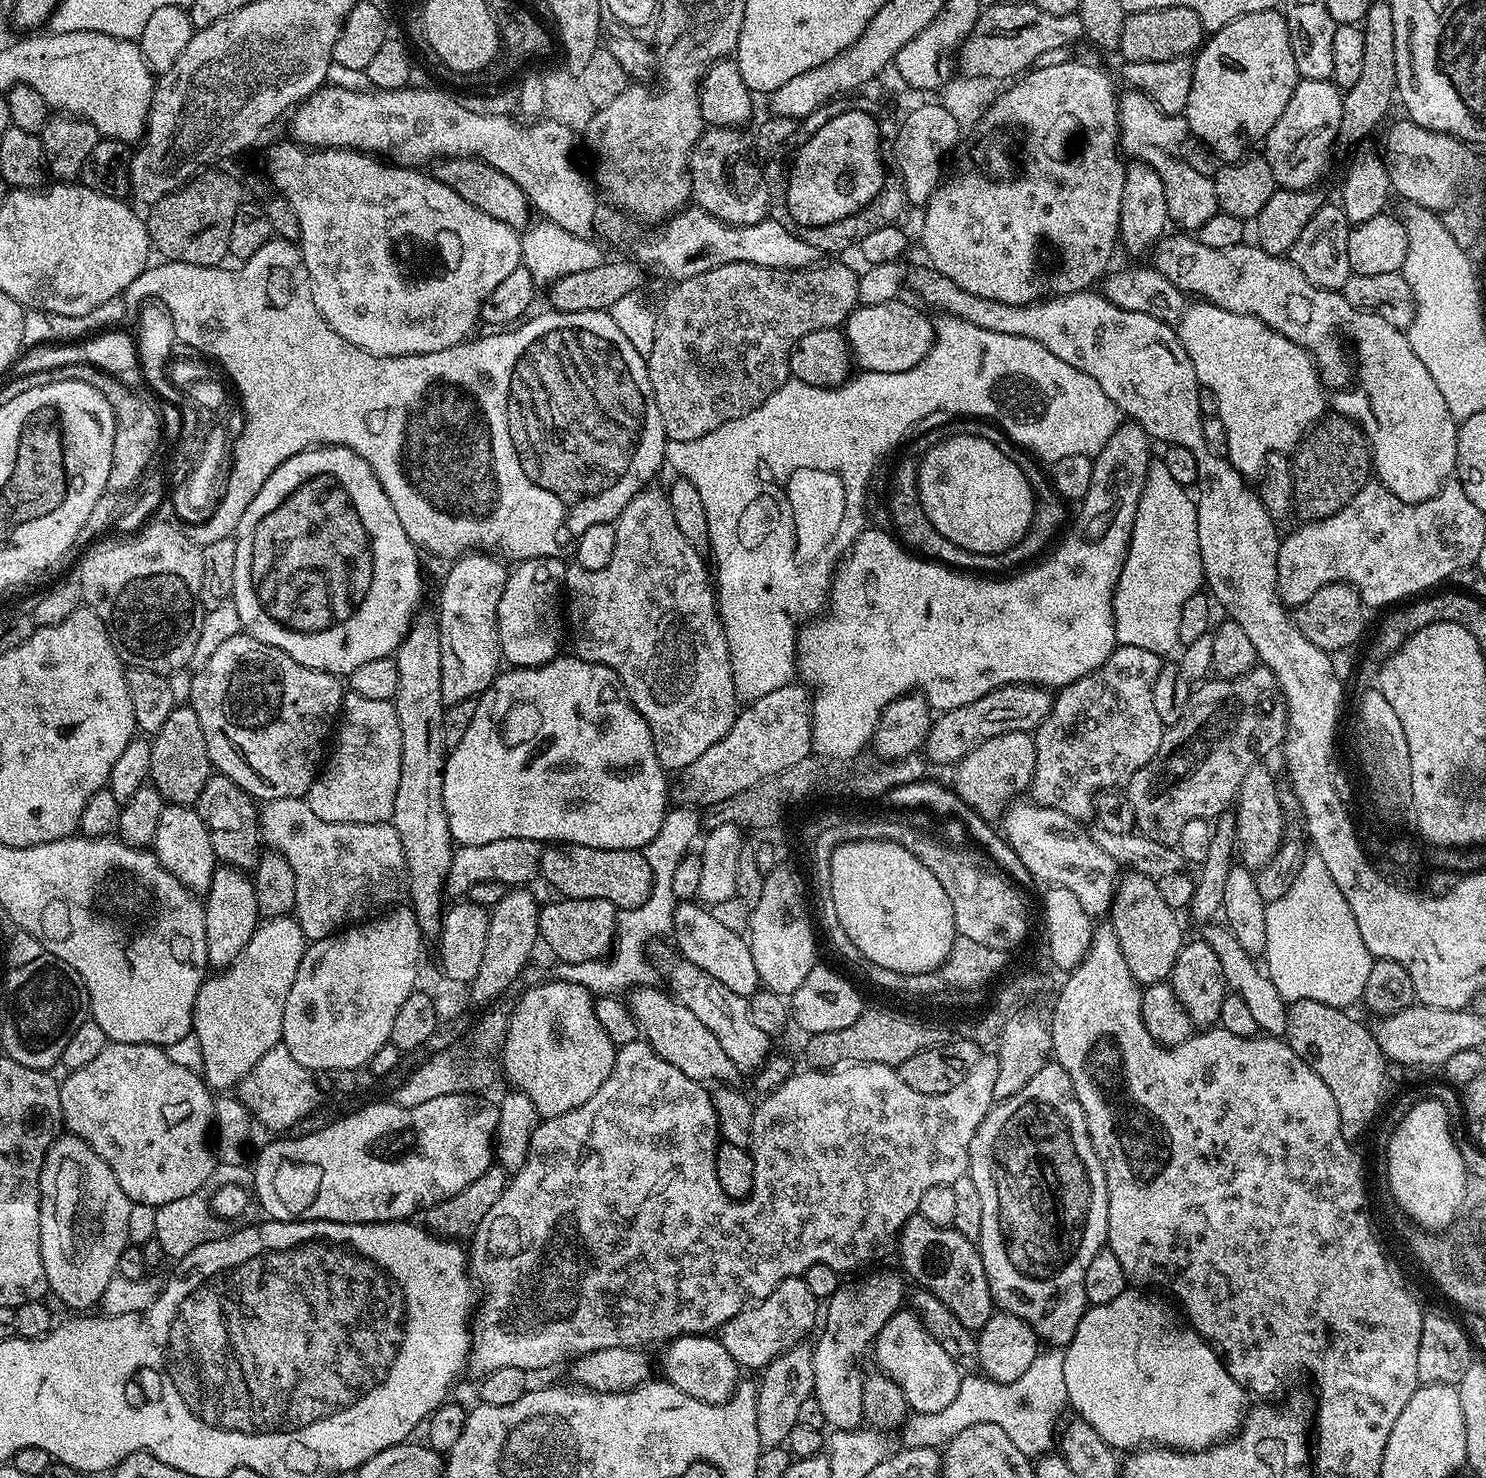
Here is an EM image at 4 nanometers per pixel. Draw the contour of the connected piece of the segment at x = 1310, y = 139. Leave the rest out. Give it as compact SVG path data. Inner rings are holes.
M1300 80L1297 83L1294 94L1290 94L1290 102L1286 102L1286 110L1282 110L1282 118L1274 122L1274 126L1262 141L1262 155L1267 160L1280 188L1302 192L1313 189L1317 185L1315 183L1323 178L1328 155L1332 152L1332 143L1335 145L1340 135L1343 105L1344 97L1341 89L1331 80Z

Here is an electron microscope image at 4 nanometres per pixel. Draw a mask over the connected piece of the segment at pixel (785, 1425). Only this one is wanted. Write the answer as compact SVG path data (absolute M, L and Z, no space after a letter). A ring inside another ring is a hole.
M801 1342L787 1348L778 1358L768 1363L763 1369L761 1380L758 1380L756 1391L756 1421L758 1438L766 1448L781 1447L787 1441L790 1430L798 1424L798 1409L802 1402L812 1395L814 1384L814 1362L812 1361L812 1344Z

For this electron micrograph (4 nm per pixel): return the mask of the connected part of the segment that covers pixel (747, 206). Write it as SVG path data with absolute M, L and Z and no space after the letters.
M705 127L688 163L695 207L718 218L723 224L739 228L769 219L770 204L770 184L760 173L760 164L754 159L749 137L744 137L742 133L740 128Z

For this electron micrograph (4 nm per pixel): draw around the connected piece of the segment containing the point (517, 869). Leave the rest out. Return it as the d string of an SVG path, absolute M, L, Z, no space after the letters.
M498 838L498 842L457 847L453 851L450 862L447 895L456 896L452 898L463 897L472 886L478 886L478 882L502 882L509 886L528 886L532 879L540 876L541 851L541 841L526 838Z

